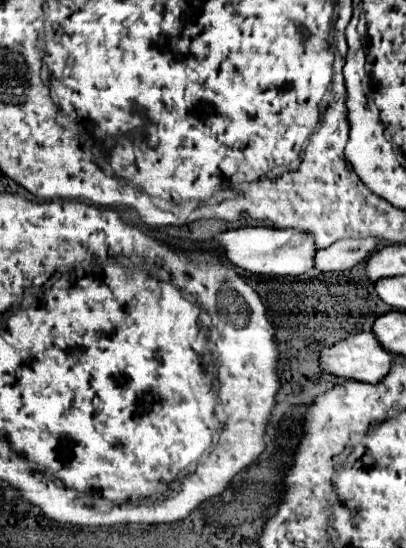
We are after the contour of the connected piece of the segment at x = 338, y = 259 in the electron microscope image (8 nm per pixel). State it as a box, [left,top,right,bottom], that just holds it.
[316,236,380,272]

